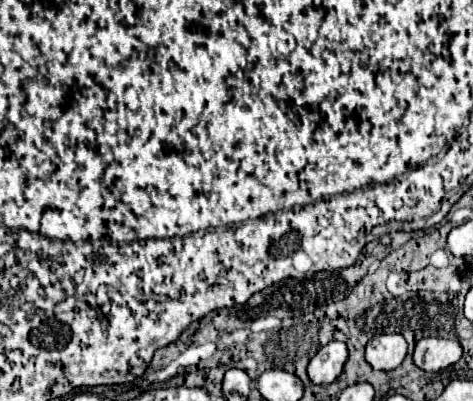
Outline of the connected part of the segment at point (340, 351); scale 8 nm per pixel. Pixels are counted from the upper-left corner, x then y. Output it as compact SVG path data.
M330 342L322 346L308 364L308 376L314 384L330 384L340 374L348 360L348 348L344 342Z

